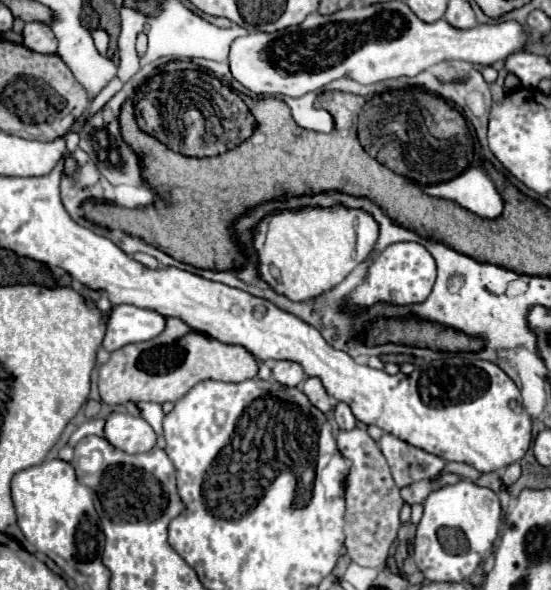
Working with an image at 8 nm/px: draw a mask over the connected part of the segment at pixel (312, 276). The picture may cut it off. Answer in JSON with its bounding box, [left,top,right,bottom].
[251,204,379,302]

